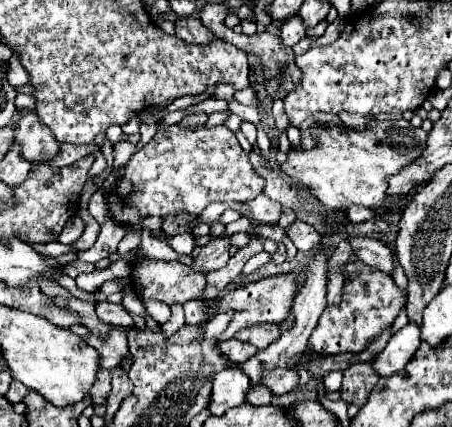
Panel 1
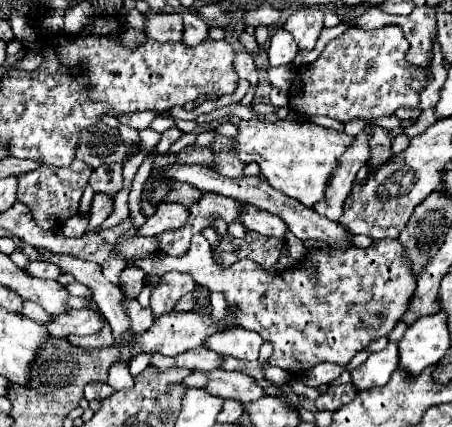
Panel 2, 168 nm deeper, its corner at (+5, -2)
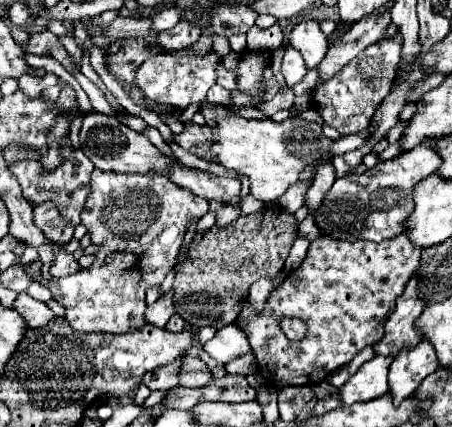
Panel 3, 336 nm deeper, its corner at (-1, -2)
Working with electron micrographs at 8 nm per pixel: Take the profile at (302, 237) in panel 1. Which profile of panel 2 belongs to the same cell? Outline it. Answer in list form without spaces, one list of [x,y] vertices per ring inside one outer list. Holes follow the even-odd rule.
[[[244,205],[240,223],[244,223],[250,231],[256,231],[256,233],[262,233],[268,237],[286,239],[286,233],[288,233],[288,225],[284,225],[284,221],[280,221],[280,217],[276,217],[268,211],[262,211],[258,207],[252,207],[252,205]]]

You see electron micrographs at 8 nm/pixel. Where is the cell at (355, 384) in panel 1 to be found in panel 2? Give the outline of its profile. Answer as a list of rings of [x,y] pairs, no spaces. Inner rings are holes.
[[[346,383],[346,385],[338,385],[338,387],[330,387],[326,393],[322,393],[318,399],[316,399],[316,409],[318,411],[334,411],[334,409],[340,409],[340,405],[344,403],[350,403],[354,401],[356,397],[356,387]]]

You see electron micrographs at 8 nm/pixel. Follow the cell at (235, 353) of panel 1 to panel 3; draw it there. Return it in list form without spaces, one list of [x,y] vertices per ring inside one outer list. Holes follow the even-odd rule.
[[[177,359],[170,365],[160,365],[158,369],[152,369],[150,373],[146,373],[142,383],[150,391],[168,391],[180,383],[180,365],[181,359]]]

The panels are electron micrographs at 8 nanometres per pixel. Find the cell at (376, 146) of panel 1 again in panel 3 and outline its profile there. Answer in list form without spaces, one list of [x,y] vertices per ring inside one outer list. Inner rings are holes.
[[[218,117],[216,119],[216,127],[212,129],[212,147],[210,151],[206,153],[206,161],[210,163],[220,163],[222,167],[230,169],[230,171],[236,171],[238,175],[242,177],[248,177],[250,179],[250,195],[256,197],[256,199],[262,199],[262,201],[268,201],[268,203],[274,203],[280,195],[284,195],[284,191],[298,181],[298,173],[304,169],[304,167],[320,167],[324,163],[328,163],[330,159],[324,159],[320,161],[320,153],[322,151],[328,151],[328,147],[332,145],[332,139],[326,139],[326,137],[320,137],[316,139],[312,129],[308,129],[306,121],[304,119],[284,119],[284,121],[274,121],[274,119],[242,119],[242,117]]]

